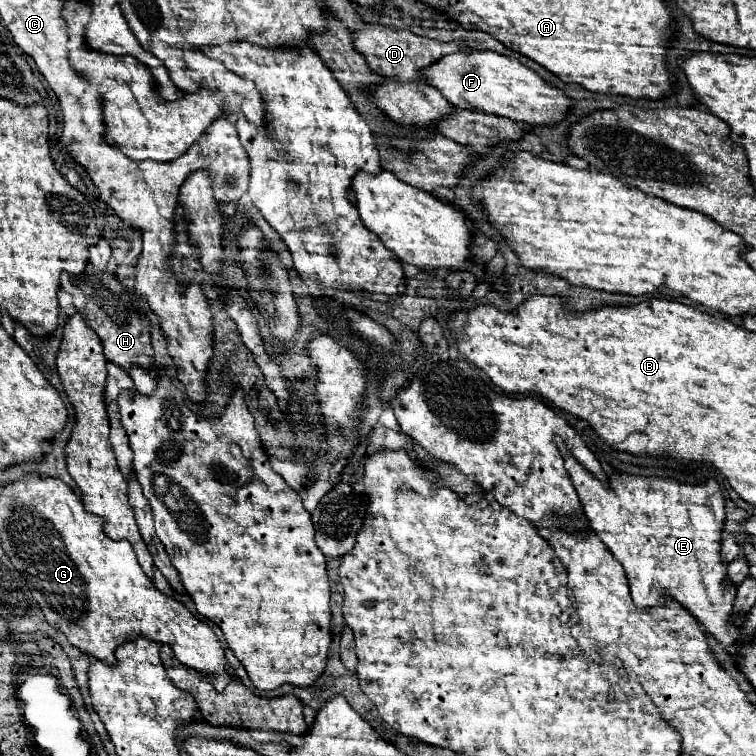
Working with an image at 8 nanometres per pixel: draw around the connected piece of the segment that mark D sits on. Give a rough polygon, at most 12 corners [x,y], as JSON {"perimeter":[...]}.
{"perimeter":[[365,23],[351,31],[371,71],[399,81],[467,51],[405,29]]}

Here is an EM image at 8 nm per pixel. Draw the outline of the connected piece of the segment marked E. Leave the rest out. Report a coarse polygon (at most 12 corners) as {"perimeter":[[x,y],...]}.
{"perimeter":[[557,445],[635,605],[673,597],[725,649],[743,619],[721,585],[713,479],[615,473]]}

